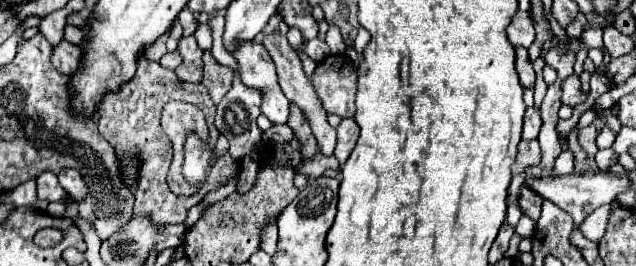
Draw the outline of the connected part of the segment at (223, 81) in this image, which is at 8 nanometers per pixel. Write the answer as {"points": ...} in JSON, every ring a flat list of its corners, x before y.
{"points":[[210,50,204,52,202,62,204,62,202,84,208,88,208,94,210,94,210,98,214,98,214,104,218,104,222,100,222,96,226,94,226,90,230,90,232,80,234,80,234,72,228,66,218,64]]}

